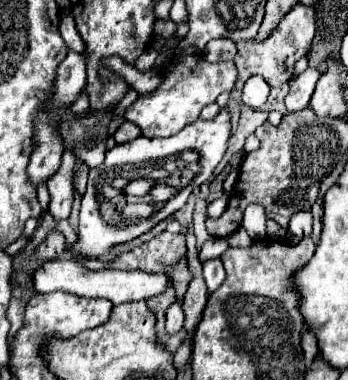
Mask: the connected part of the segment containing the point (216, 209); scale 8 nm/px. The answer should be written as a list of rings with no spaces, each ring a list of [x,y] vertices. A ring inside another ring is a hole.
[[[226,196],[224,198],[218,198],[218,200],[212,200],[208,204],[208,210],[206,210],[208,218],[220,218],[224,214],[224,210],[226,210],[226,204],[228,204],[228,198]]]

